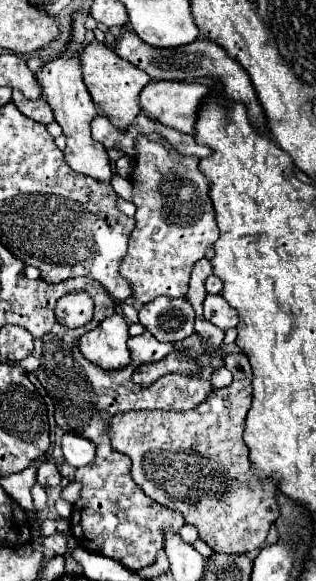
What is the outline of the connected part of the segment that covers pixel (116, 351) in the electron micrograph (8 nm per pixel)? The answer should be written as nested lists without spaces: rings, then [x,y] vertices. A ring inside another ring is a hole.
[[[111,315],[99,323],[93,331],[79,339],[79,351],[85,359],[107,371],[117,371],[131,363],[127,349],[127,323],[123,315]]]

